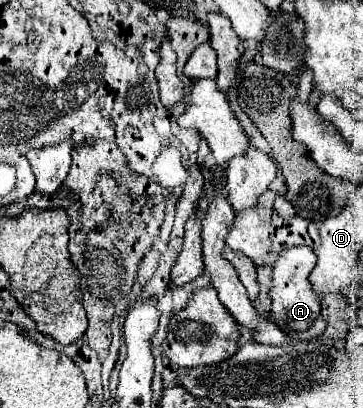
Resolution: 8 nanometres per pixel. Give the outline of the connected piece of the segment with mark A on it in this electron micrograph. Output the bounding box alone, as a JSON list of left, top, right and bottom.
[269,245,327,341]

